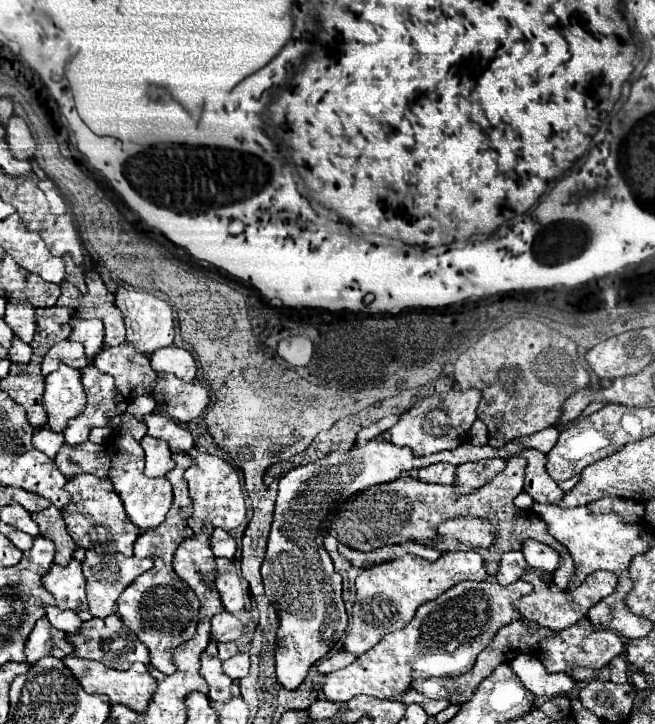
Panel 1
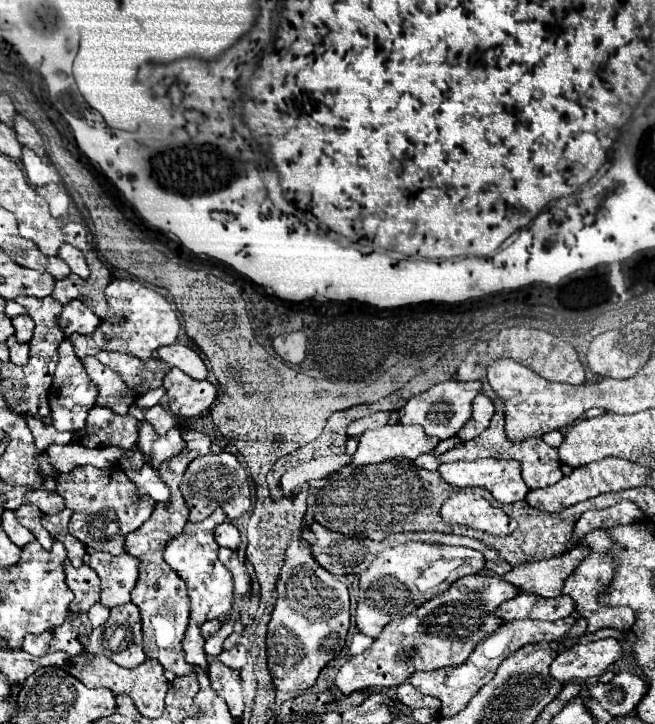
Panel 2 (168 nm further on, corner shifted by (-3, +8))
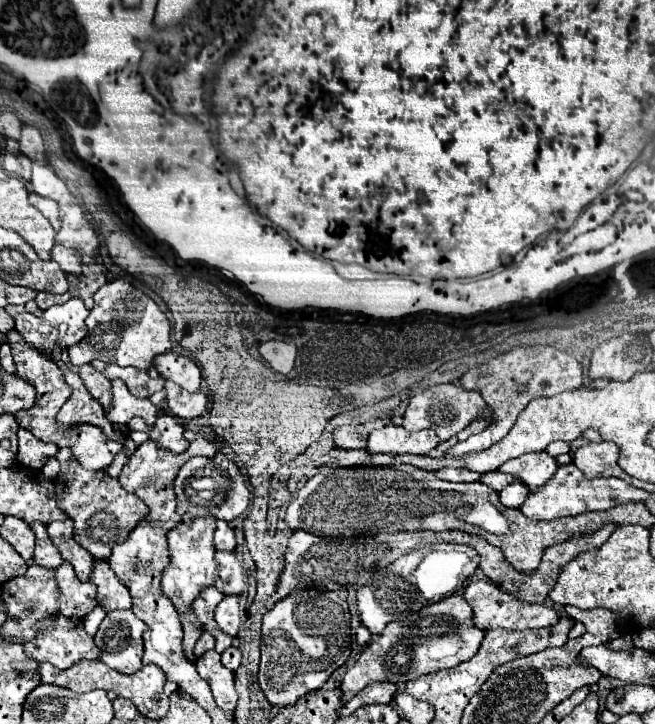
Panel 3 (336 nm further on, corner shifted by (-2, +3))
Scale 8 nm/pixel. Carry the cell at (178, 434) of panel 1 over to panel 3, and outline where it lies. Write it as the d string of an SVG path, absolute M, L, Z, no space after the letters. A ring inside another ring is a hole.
M112 380L112 404L110 410L106 410L106 418L110 422L128 424L134 416L140 416L146 420L146 424L154 424L158 414L158 408L150 400L136 398L128 392L126 384L122 380Z

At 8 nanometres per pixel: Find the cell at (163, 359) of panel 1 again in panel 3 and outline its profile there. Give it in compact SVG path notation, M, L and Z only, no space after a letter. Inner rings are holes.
M166 352L154 358L154 368L164 380L172 380L180 388L188 392L198 392L200 390L200 370L198 366L176 352Z

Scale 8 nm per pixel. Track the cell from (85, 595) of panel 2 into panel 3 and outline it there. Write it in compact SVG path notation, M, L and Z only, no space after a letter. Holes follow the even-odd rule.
M62 564L56 570L58 590L60 590L60 614L74 620L82 620L96 606L96 588L92 582L80 582L70 564Z

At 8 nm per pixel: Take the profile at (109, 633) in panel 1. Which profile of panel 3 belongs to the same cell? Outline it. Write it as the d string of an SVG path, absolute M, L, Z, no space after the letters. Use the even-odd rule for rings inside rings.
M132 610L108 612L94 642L102 650L100 660L122 674L134 674L142 668L144 622Z

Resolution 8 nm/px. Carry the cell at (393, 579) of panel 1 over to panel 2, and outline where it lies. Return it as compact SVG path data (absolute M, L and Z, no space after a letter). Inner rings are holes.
M405 543L387 549L375 557L365 573L361 573L361 597L357 601L355 625L359 633L375 639L387 623L417 611L425 601L449 589L451 583L465 575L475 575L483 567L483 553L469 547Z

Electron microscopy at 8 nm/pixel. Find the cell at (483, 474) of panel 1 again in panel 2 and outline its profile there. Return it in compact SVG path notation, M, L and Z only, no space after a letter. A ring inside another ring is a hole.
M477 459L477 461L455 461L455 463L441 463L439 475L443 481L447 481L453 487L483 487L487 489L499 503L515 503L525 499L529 493L529 487L521 479L521 467L515 463L515 459Z

